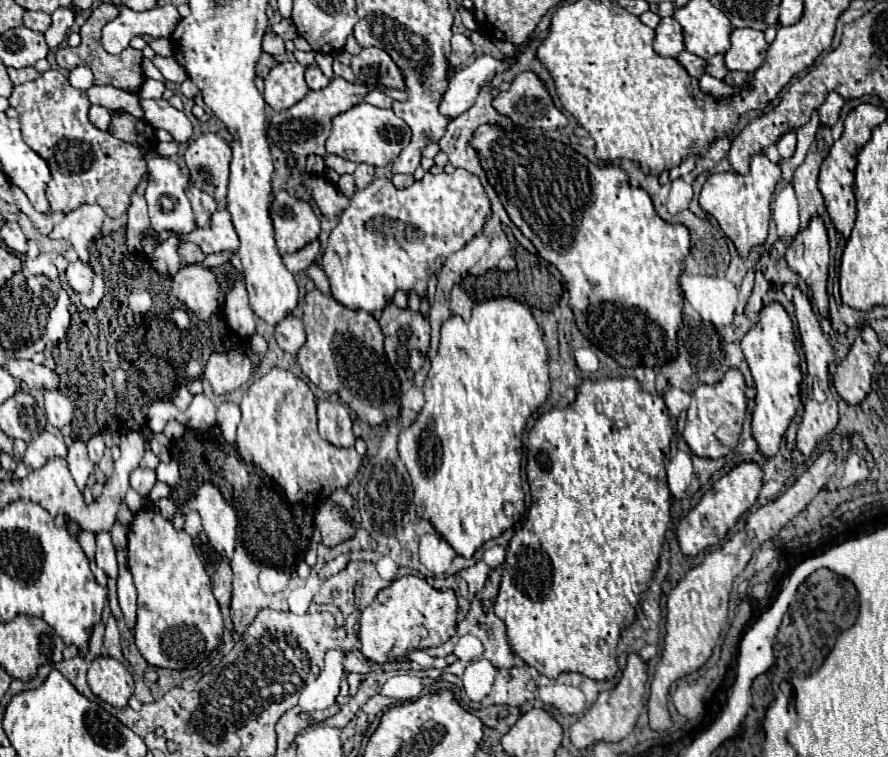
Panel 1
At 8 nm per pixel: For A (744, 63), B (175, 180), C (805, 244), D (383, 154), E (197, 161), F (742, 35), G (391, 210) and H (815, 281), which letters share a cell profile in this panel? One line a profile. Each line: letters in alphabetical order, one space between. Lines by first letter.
A F
B
C H
D
E
G

